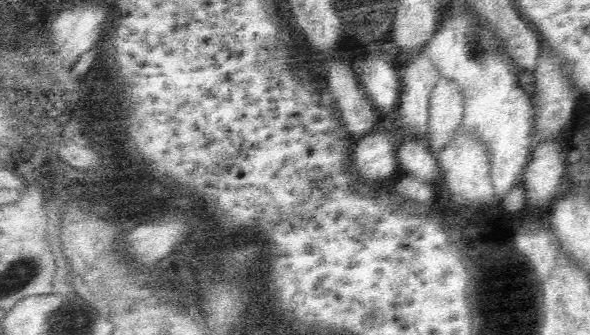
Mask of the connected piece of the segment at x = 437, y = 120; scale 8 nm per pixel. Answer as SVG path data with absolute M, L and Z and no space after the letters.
M441 77L429 97L429 118L425 141L435 155L446 147L462 125L464 115L462 90L451 79Z

